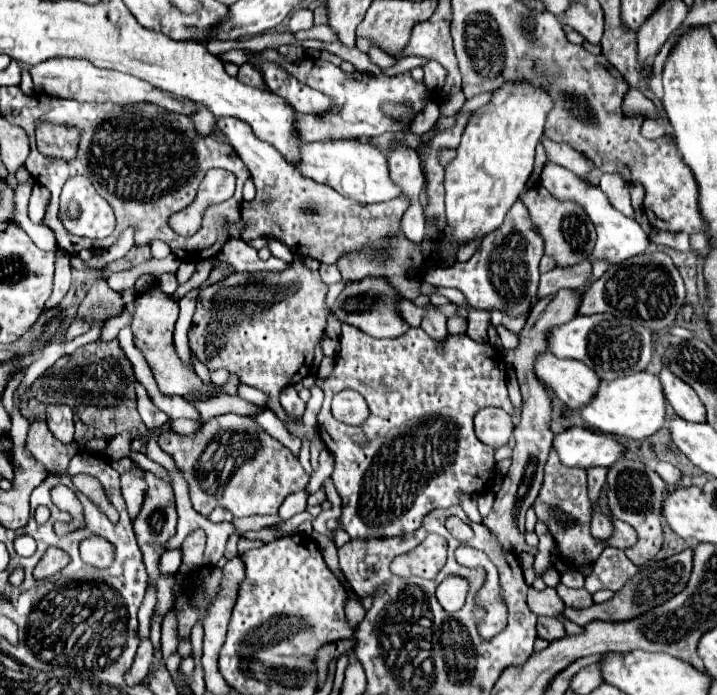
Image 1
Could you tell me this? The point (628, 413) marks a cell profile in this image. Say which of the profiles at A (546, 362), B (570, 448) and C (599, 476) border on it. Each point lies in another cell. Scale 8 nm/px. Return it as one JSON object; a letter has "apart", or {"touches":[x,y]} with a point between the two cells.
{"A":{"touches":[592,397]},"B":{"touches":[606,433]},"C":"apart"}

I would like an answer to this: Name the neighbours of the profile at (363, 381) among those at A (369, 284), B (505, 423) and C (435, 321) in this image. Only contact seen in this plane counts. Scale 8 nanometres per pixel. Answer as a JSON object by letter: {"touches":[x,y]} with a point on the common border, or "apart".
{"A":{"touches":[372,335]},"B":{"touches":[474,427]},"C":{"touches":[431,337]}}

